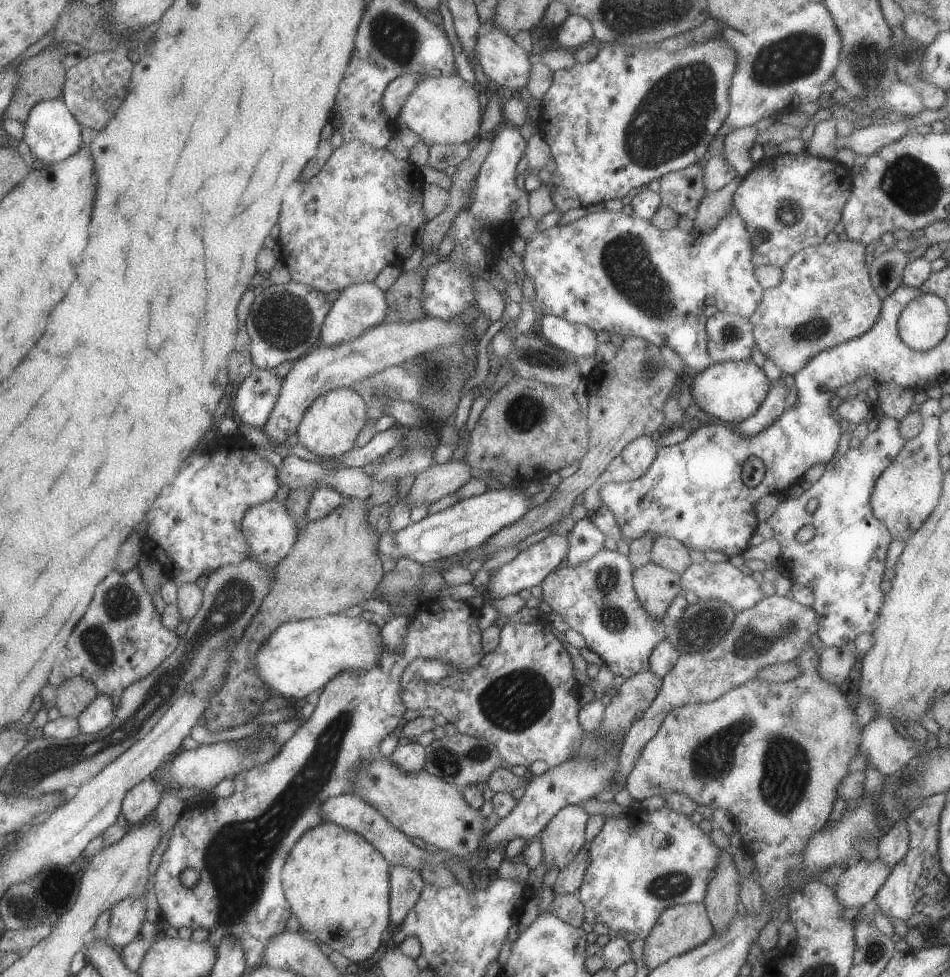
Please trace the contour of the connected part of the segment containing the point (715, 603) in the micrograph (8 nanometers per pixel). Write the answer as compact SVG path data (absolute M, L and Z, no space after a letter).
M705 600L689 604L664 638L679 655L712 650L731 628L734 610L721 600Z

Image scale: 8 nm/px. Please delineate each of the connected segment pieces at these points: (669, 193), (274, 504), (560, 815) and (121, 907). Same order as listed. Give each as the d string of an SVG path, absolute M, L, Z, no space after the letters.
M695 163L680 171L664 174L658 181L660 204L671 208L679 216L695 218L696 208L706 193L703 186L702 170Z
M274 498L247 509L241 519L240 527L250 550L249 556L272 569L291 552L291 547L296 541L296 524L290 514L287 514L284 502L277 502Z
M578 805L561 808L539 835L547 870L561 869L581 851L589 814Z
M127 896L110 910L109 931L106 942L110 947L121 950L129 942L139 938L145 920L146 904L141 898Z

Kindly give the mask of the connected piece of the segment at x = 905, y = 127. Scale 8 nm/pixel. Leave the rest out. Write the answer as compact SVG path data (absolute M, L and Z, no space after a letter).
M903 116L896 123L887 121L886 124L870 125L862 129L854 129L848 137L836 136L836 150L848 148L854 154L869 156L871 153L878 152L891 142L900 140L905 134L911 132L909 123L911 118Z

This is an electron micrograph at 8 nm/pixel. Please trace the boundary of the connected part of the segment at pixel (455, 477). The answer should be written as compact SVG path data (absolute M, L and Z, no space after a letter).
M463 459L434 463L415 475L415 480L407 491L411 506L437 502L465 485L471 477L471 468Z

